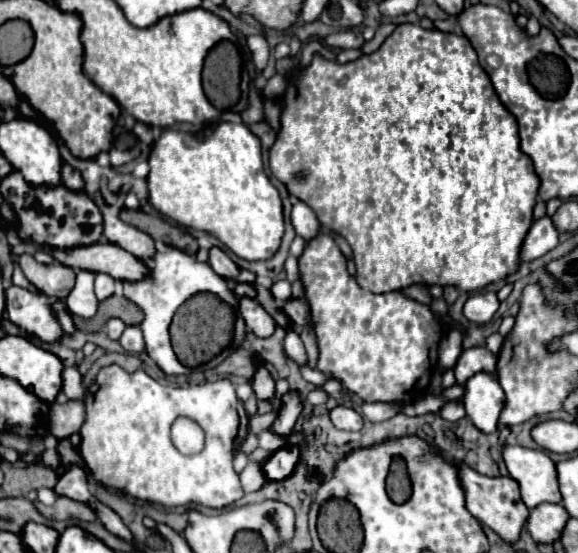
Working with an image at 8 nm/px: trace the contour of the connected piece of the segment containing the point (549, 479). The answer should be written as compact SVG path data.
M505 446L503 462L509 476L519 484L521 500L529 510L543 502L561 502L555 464L543 450Z

